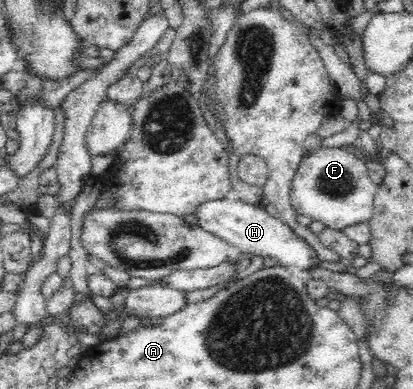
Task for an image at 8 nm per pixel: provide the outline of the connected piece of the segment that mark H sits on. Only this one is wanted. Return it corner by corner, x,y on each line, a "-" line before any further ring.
228,198
216,199
215,201
200,203
194,214
197,216
197,225
205,231
216,235
229,245
239,247
243,253
253,253
265,257
275,257
279,265
293,265
298,267
303,274
321,262
315,254
315,250
305,242
285,223
275,212
267,210
267,207
257,207
256,204
243,203
241,200
229,200

